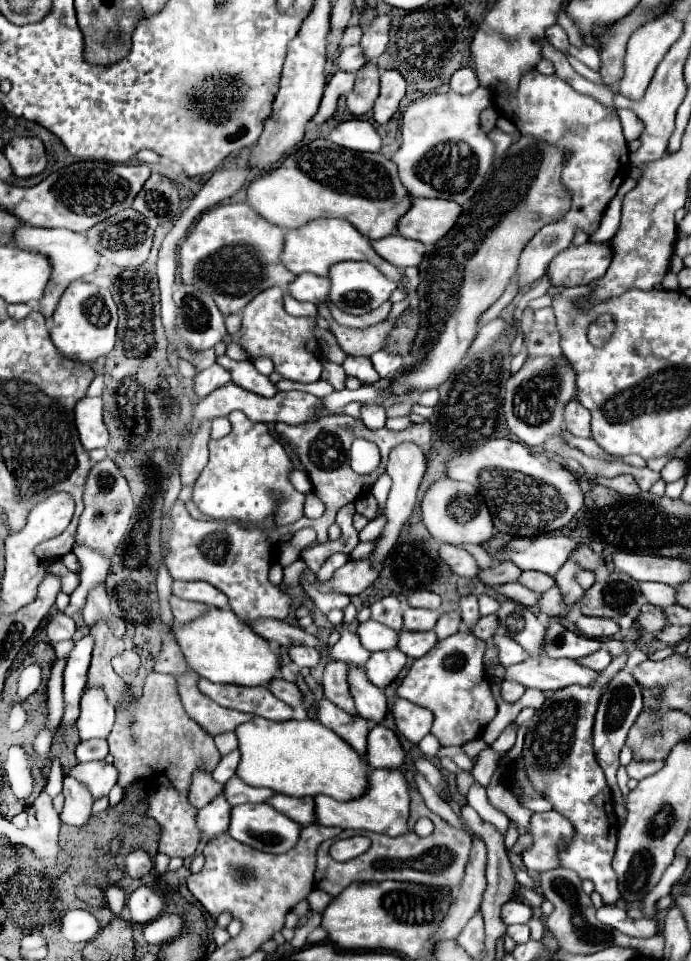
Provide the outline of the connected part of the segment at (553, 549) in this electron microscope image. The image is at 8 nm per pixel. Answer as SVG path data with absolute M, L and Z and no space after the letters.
M565 535L513 537L503 549L503 557L521 569L555 575L559 567L569 559L569 553L575 545L577 543Z

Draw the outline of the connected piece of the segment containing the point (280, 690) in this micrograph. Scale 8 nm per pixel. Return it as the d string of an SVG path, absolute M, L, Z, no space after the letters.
M277 677L277 679L273 679L273 681L269 683L269 691L271 691L277 699L281 699L283 703L287 703L289 707L299 707L299 705L303 705L303 693L301 693L301 689L299 689L297 685L293 685L293 683L283 681L281 677Z

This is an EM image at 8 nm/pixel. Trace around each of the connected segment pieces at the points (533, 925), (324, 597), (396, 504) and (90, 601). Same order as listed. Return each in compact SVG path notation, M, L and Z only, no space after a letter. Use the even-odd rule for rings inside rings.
M533 915L533 919L529 919L529 929L531 929L531 939L535 939L535 941L541 941L543 939L543 933L545 933L545 925L543 925L543 921L537 917L537 915Z
M305 573L299 575L299 583L305 589L305 593L313 599L313 603L317 605L317 609L321 613L327 613L331 609L345 609L349 605L349 601L351 601L351 597L349 595L343 595L343 593L335 593L335 591L323 593L317 583L311 583L311 581L305 579Z
M401 443L397 445L391 455L389 455L389 463L387 463L387 473L391 475L393 479L393 487L389 491L389 497L387 497L387 505L385 505L385 517L387 517L387 525L377 541L377 547L373 551L373 559L375 559L375 565L381 565L385 555L389 553L389 549L395 545L397 541L397 535L403 527L403 523L409 519L413 507L415 507L415 501L417 501L417 489L419 489L419 483L423 479L423 473L425 473L425 453L421 451L421 447L417 447L415 443Z
M101 583L101 585L97 585L95 589L92 589L91 593L89 593L87 597L87 603L82 611L85 624L88 627L91 627L91 625L94 625L100 620L107 622L107 620L99 615L99 613L101 611L105 611L105 613L107 613L107 611L109 611L109 605L110 599L106 593L105 585Z

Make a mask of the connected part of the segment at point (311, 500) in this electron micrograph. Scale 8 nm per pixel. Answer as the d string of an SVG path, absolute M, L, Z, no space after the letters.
M311 491L309 495L305 495L304 516L310 519L316 519L323 515L325 505L321 503L321 499L317 499L317 495Z

